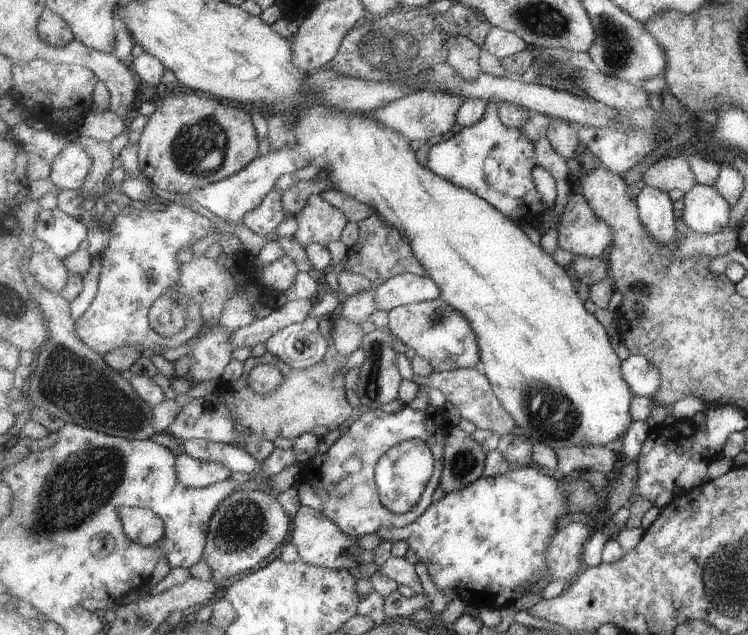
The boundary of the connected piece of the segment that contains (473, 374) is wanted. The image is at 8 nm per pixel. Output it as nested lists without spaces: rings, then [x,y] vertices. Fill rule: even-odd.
[[[480,366],[476,368],[459,368],[454,371],[435,372],[431,376],[419,377],[415,375],[413,381],[418,385],[423,383],[431,386],[433,390],[441,390],[456,407],[462,419],[475,422],[479,429],[493,430],[493,432],[498,432],[501,437],[518,430],[515,417],[511,416],[510,412],[507,412],[502,401],[495,394],[491,381],[485,376]]]

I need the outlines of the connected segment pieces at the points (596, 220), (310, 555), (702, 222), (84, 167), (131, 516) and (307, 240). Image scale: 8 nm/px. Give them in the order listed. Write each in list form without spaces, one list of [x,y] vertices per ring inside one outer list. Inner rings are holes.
[[[578,188],[571,190],[558,221],[558,248],[571,252],[575,257],[601,259],[613,244],[615,230],[595,214]]]
[[[302,506],[292,518],[292,526],[289,540],[297,546],[301,560],[307,564],[333,570],[349,569],[358,565],[357,560],[363,554],[363,548],[355,542],[354,537],[347,536],[338,524],[329,520],[321,511]]]
[[[698,183],[684,194],[682,203],[682,220],[690,232],[714,235],[731,222],[730,201],[715,186]]]
[[[78,137],[50,163],[49,179],[60,190],[80,190],[90,175],[93,158],[87,154]]]
[[[122,507],[120,515],[127,536],[137,544],[155,546],[166,536],[166,524],[162,517],[143,507]]]
[[[319,195],[311,196],[308,205],[296,218],[298,229],[294,234],[295,238],[307,247],[310,243],[328,247],[329,244],[342,240],[348,223],[345,212],[334,208]]]

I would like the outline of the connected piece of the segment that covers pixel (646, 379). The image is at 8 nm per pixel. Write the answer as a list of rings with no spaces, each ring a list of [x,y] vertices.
[[[630,355],[622,364],[621,372],[635,395],[653,398],[661,390],[661,372],[645,356]]]

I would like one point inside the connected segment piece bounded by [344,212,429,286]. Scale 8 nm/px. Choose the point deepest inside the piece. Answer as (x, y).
(383, 252)

